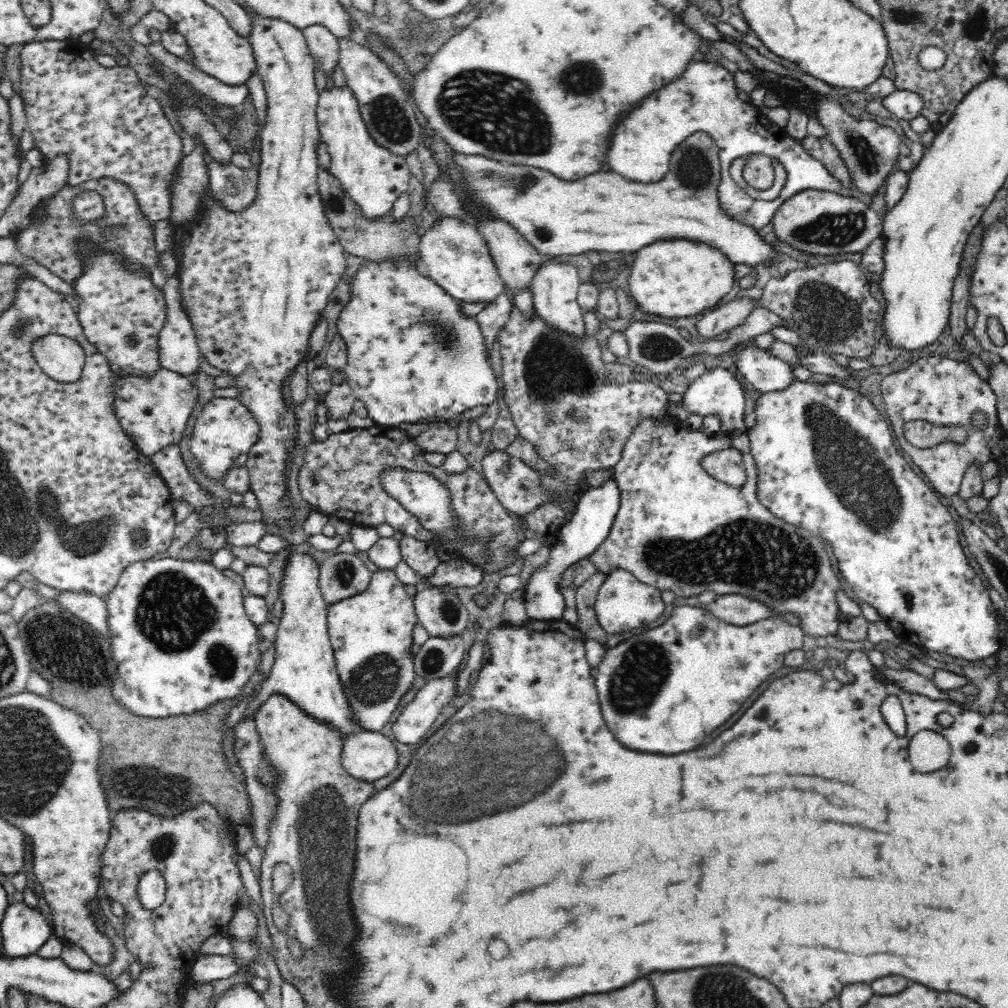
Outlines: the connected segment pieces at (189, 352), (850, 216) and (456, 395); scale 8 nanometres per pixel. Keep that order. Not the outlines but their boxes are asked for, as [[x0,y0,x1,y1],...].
[[159,264,203,376],[771,189,883,258],[337,259,498,427]]

